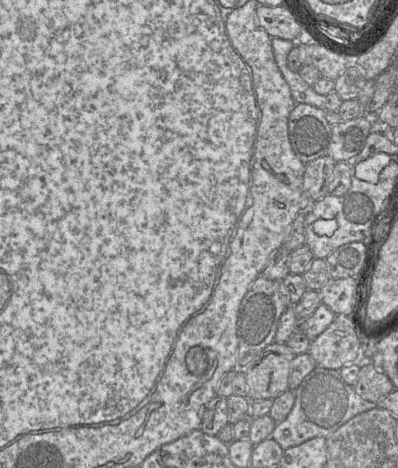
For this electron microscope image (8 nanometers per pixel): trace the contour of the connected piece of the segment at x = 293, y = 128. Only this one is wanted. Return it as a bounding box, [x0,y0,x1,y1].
[288,104,331,164]

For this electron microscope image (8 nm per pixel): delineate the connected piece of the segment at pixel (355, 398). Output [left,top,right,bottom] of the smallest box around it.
[270,367,378,451]

